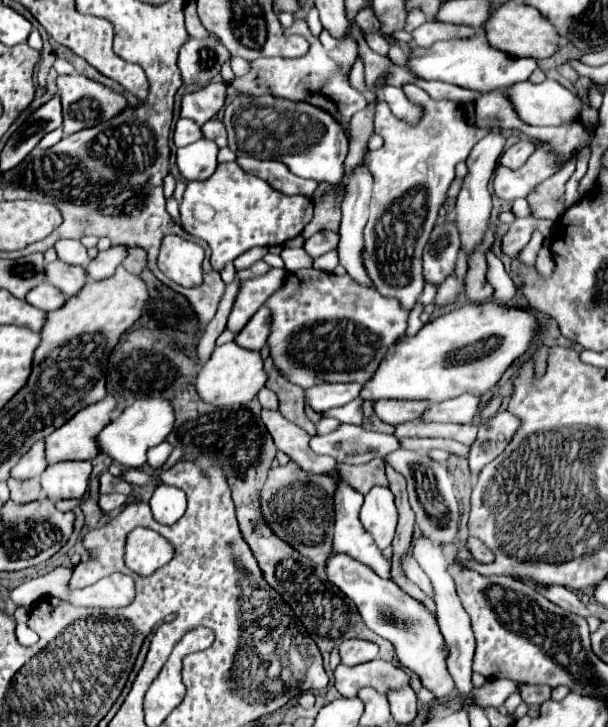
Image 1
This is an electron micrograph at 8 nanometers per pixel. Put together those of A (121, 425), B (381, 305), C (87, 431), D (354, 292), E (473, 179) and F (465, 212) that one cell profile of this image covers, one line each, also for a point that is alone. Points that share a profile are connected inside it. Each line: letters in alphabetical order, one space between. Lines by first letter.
A
B D
C
E F

